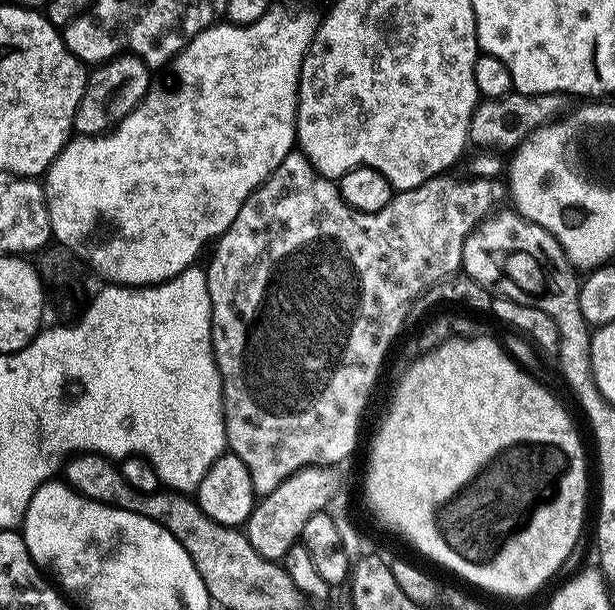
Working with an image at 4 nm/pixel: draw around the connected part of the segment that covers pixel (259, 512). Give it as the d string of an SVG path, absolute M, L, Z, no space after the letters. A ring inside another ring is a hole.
M330 465L302 467L280 481L280 485L272 489L272 493L261 496L255 502L254 511L244 525L244 534L258 550L260 557L275 561L285 560L288 549L292 549L301 540L305 523L333 504L334 496L340 491L338 475L334 471L337 470Z

